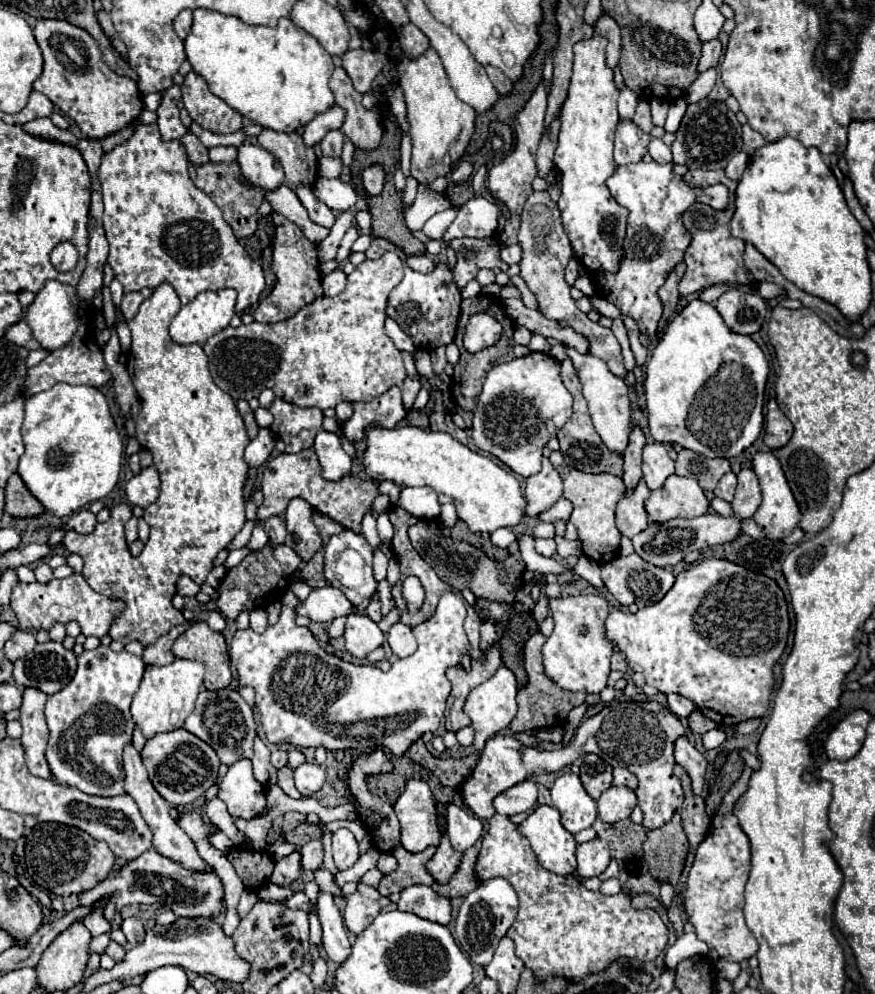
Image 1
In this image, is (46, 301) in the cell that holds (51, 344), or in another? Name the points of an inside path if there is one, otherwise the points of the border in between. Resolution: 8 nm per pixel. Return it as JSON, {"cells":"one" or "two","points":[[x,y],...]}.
{"cells":"one","points":[[39,318]]}

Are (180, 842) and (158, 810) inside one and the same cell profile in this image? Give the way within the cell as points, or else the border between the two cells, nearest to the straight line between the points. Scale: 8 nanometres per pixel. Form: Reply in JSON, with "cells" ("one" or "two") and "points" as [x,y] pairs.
{"cells":"one","points":[[165,825]]}

